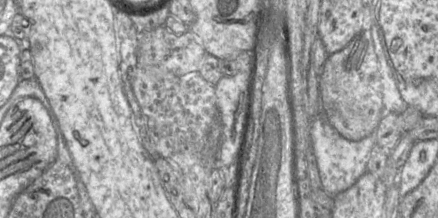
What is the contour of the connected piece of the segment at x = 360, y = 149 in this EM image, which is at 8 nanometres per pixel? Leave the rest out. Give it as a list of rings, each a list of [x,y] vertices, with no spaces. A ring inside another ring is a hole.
[[[322,114],[313,119],[311,139],[322,186],[330,196],[336,196],[349,189],[367,172],[368,159],[376,142],[375,133],[360,141],[344,138]]]

